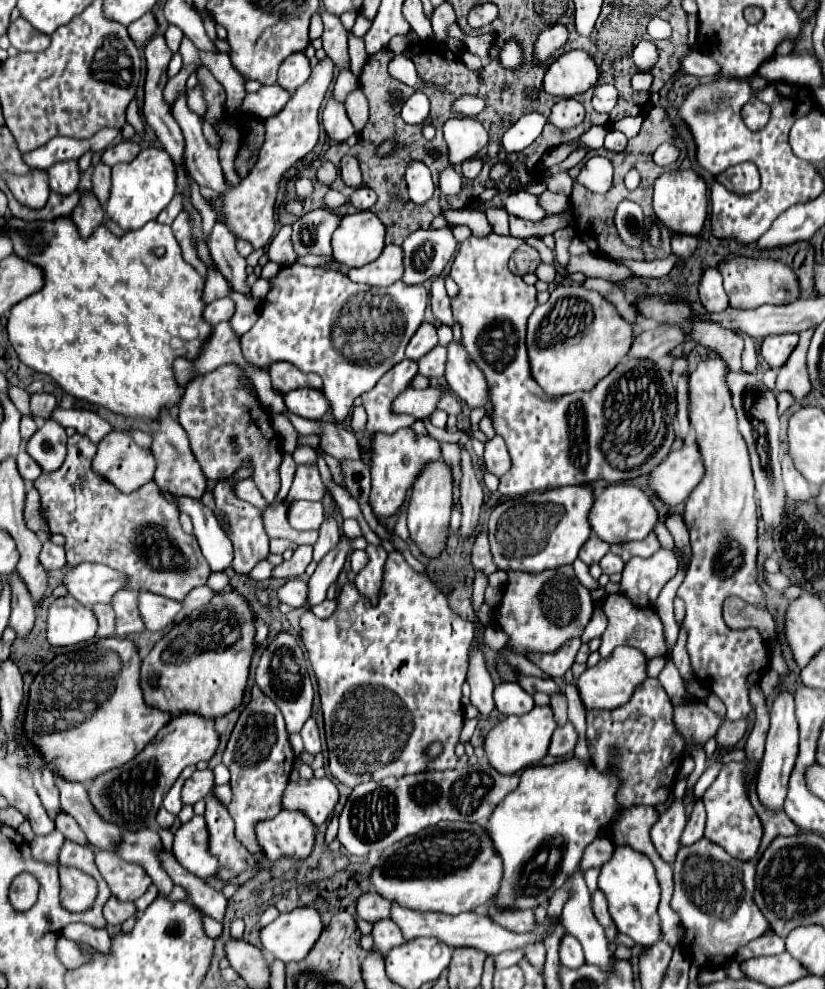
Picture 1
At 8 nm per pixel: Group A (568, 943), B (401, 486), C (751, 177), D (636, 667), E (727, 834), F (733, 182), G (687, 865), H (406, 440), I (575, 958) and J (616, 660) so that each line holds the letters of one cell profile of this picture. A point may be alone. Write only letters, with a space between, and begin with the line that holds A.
A I
B H
C F
D J
E
G

